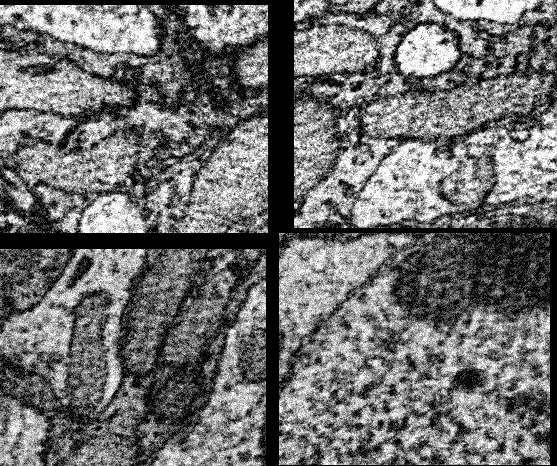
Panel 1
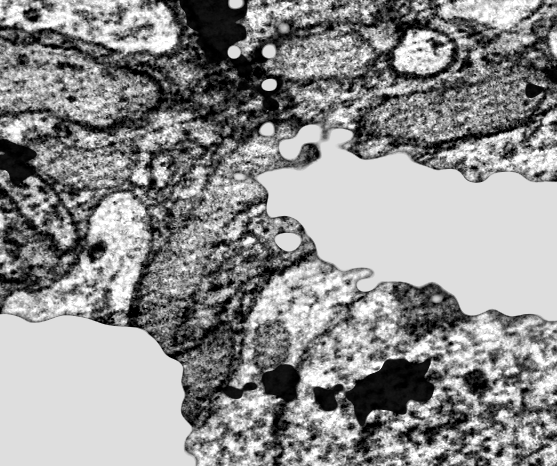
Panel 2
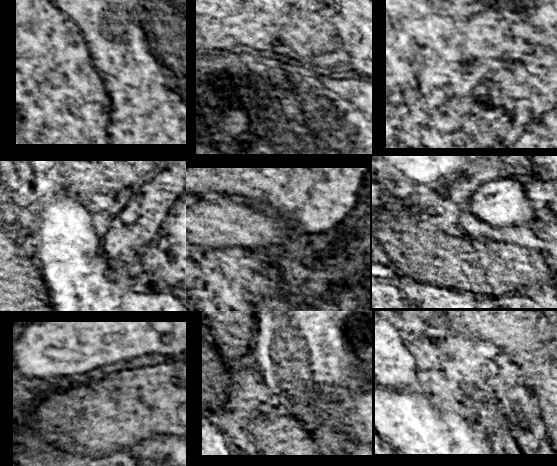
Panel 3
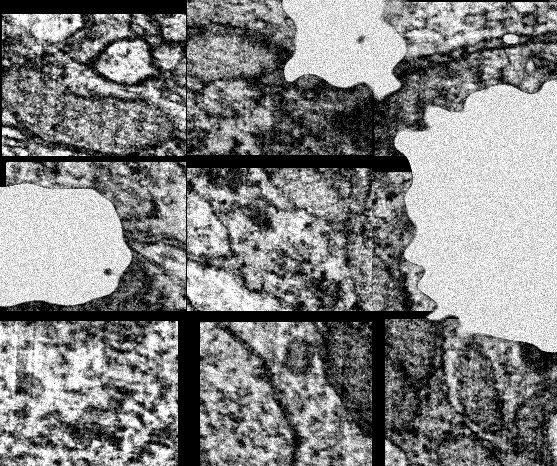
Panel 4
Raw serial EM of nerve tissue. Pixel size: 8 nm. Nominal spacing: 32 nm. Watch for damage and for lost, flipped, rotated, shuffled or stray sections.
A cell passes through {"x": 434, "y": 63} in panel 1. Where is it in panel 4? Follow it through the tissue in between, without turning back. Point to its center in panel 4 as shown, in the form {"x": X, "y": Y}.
{"x": 128, "y": 62}

